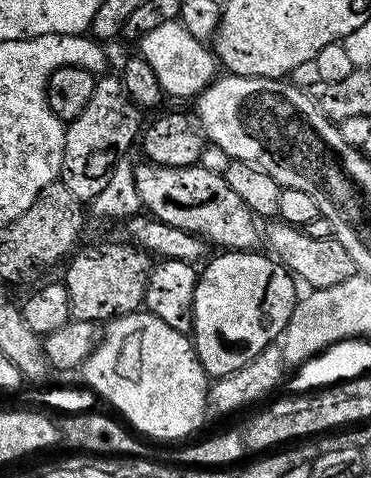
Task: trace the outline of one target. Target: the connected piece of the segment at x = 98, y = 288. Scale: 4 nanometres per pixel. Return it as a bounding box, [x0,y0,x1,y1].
[64,240,152,322]

